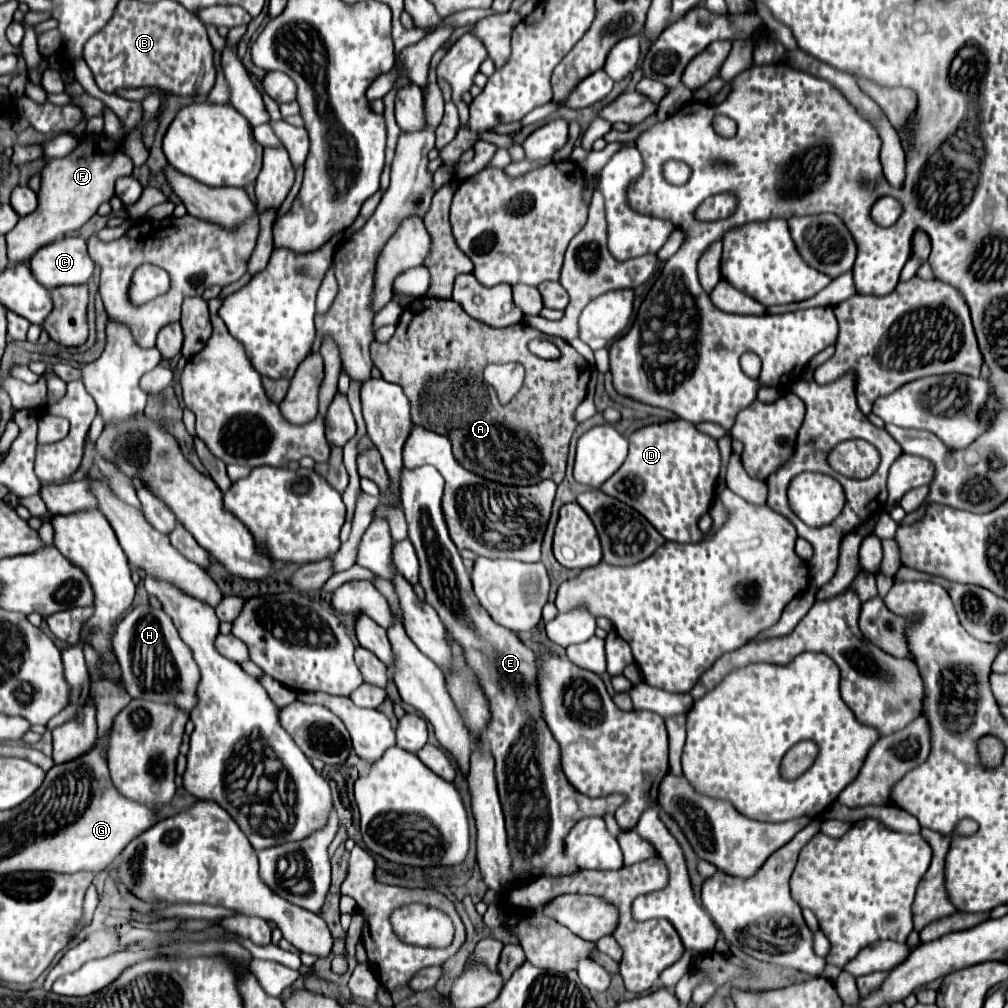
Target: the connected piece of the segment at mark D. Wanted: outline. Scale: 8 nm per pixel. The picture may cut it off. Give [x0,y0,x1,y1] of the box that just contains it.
[601,418,721,544]

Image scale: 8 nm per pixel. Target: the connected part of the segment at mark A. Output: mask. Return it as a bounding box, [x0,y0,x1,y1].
[371,298,591,486]

